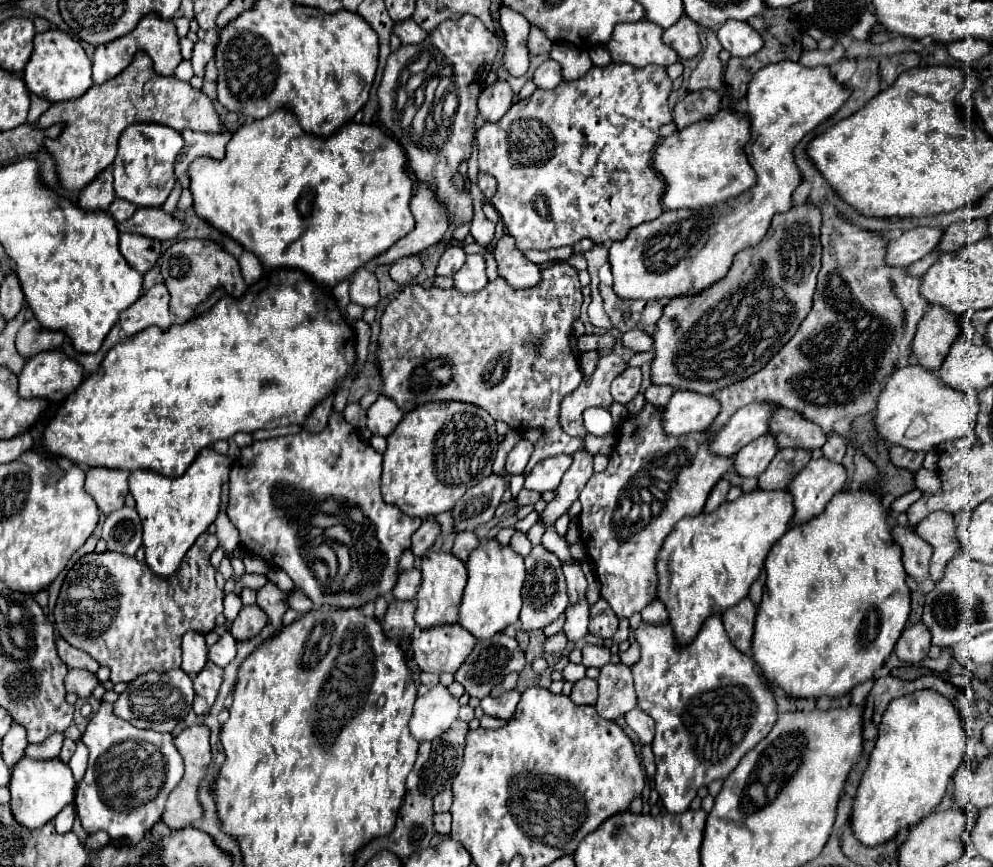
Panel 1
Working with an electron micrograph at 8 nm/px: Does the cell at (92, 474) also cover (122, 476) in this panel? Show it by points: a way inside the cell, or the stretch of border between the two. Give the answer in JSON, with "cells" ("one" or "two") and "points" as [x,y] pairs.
{"cells":"one","points":[[107,478]]}

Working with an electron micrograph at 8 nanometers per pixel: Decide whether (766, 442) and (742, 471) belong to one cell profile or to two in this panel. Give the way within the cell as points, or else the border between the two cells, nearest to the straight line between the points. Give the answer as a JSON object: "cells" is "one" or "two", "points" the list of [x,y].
{"cells":"one","points":[[756,458]]}

